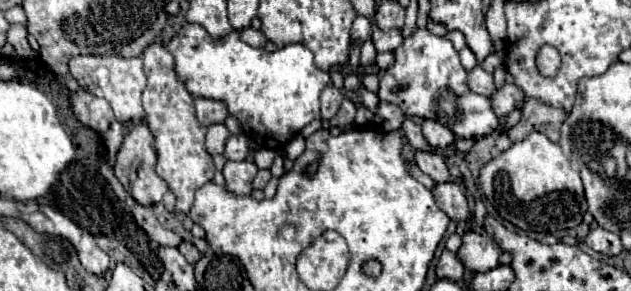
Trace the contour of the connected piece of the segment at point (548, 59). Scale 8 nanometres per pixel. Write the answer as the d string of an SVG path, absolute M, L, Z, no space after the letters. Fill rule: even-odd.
M544 45L540 48L536 57L536 64L542 76L556 76L560 68L560 54L556 48Z

